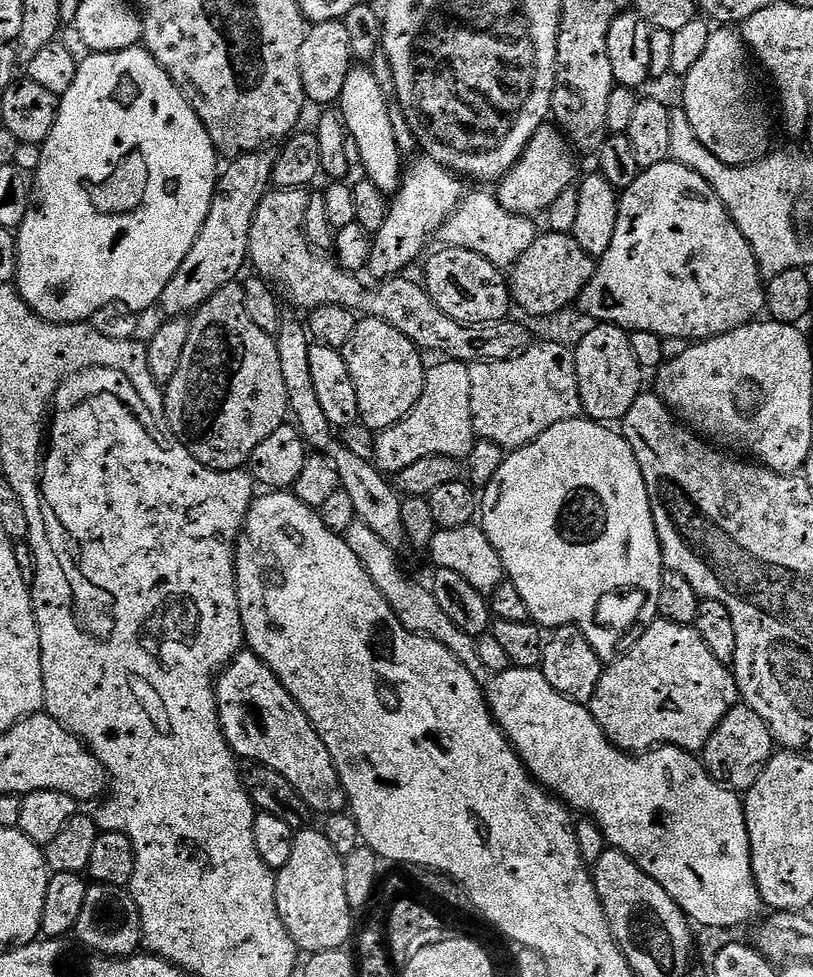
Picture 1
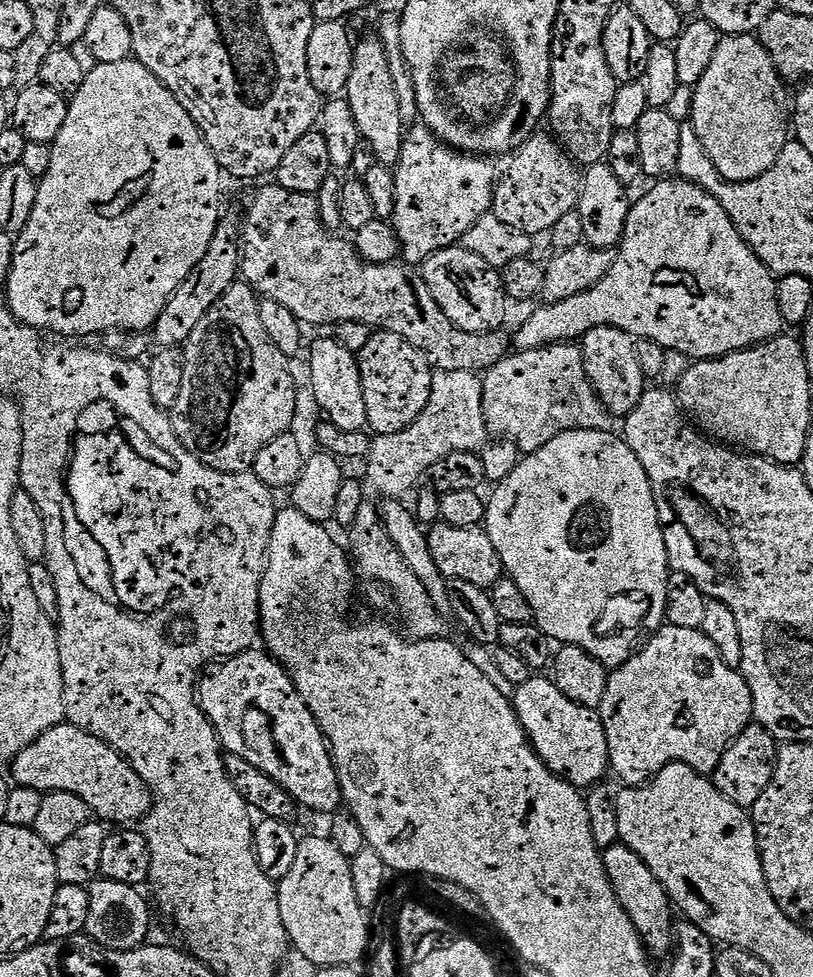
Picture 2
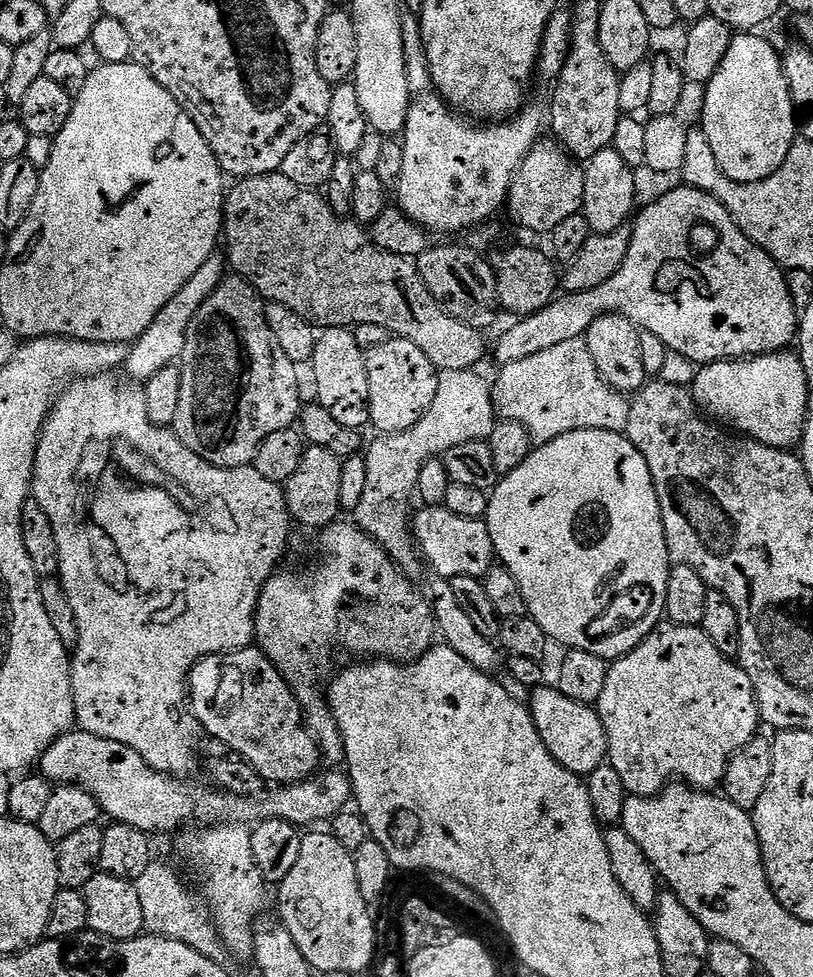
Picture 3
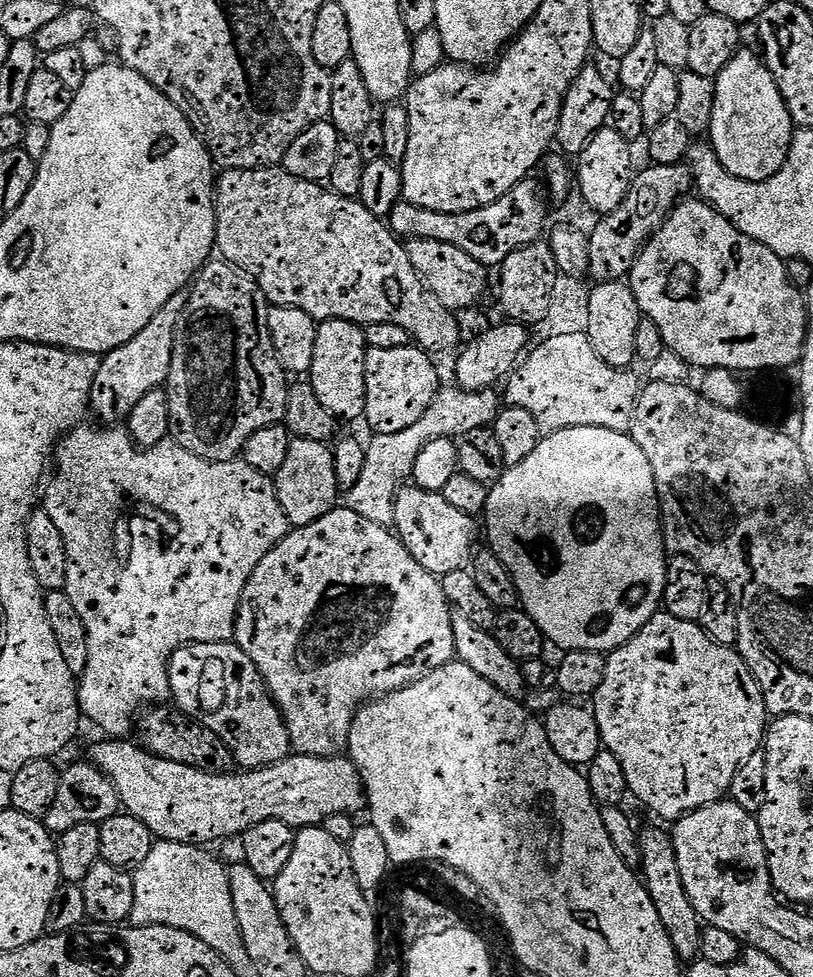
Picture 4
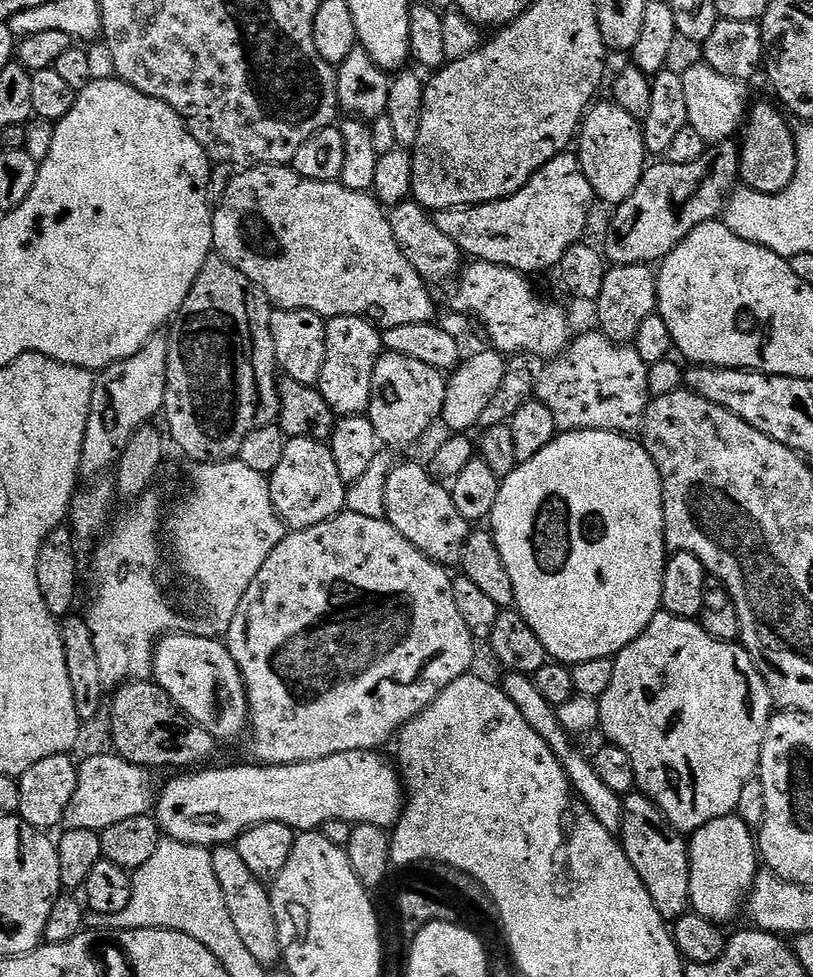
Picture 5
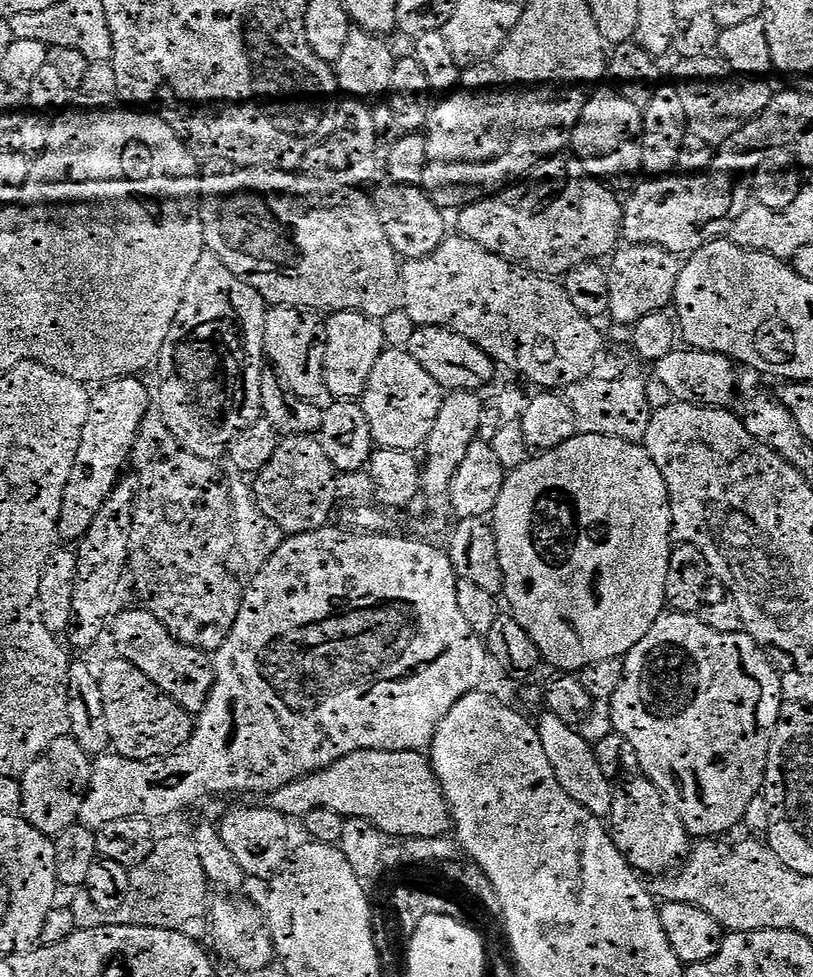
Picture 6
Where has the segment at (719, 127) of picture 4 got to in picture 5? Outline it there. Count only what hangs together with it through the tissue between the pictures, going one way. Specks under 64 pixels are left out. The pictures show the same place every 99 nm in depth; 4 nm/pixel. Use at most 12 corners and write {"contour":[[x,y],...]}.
{"contour":[[775,103],[751,105],[739,179],[760,193],[793,180],[793,125]]}

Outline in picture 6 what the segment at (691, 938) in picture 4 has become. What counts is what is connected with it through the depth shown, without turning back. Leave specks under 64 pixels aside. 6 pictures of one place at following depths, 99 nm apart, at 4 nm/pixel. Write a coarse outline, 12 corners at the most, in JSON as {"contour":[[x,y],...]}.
{"contour":[[643,770],[613,780],[608,837],[629,865],[688,853],[674,806]]}

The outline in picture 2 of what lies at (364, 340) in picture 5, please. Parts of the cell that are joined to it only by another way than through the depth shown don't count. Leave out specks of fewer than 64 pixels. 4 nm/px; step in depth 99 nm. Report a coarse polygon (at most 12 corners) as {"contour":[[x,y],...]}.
{"contour":[[336,340],[312,348],[312,396],[338,430],[368,428],[360,361]]}

